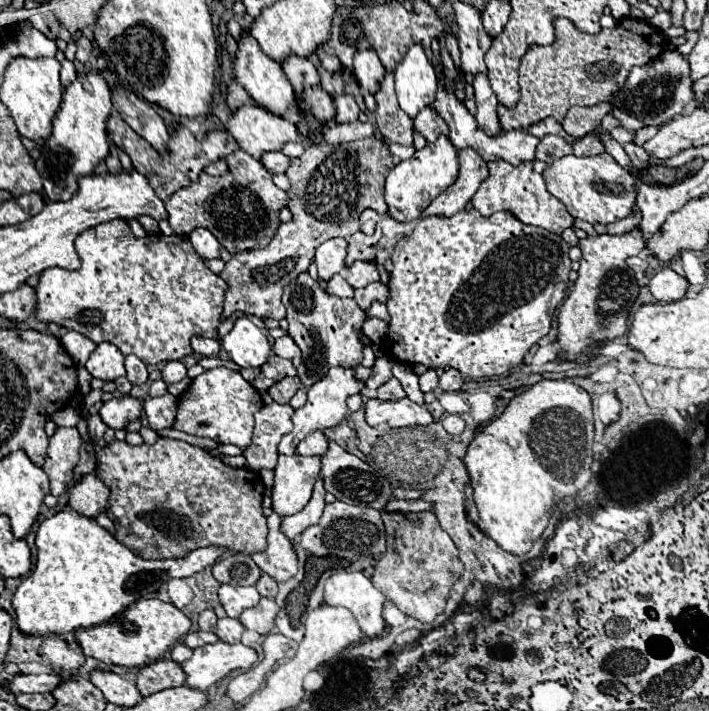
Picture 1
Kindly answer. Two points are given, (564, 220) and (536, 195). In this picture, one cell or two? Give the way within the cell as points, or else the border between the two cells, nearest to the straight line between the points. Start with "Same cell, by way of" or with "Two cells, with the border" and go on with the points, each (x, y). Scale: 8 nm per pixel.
Same cell, by way of (543, 214)

